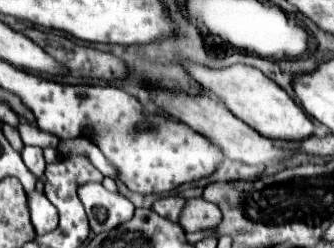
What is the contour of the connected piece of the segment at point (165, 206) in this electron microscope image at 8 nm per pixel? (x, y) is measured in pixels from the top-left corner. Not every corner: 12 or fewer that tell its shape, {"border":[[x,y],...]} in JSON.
{"border":[[171,195],[153,203],[153,211],[177,221],[185,199]]}

